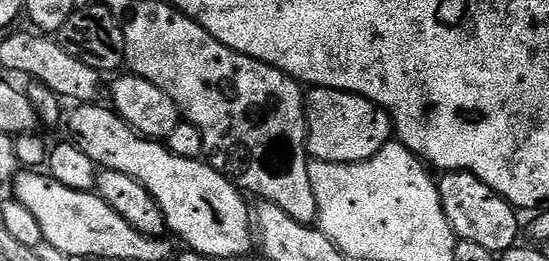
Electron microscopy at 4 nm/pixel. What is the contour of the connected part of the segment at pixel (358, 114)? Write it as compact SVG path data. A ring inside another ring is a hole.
M314 88L305 95L304 105L306 108L306 153L311 159L343 164L363 162L376 156L376 152L380 152L380 148L384 148L386 143L391 141L390 115L385 110L378 109L374 103L362 98L359 94L350 94L346 90Z

